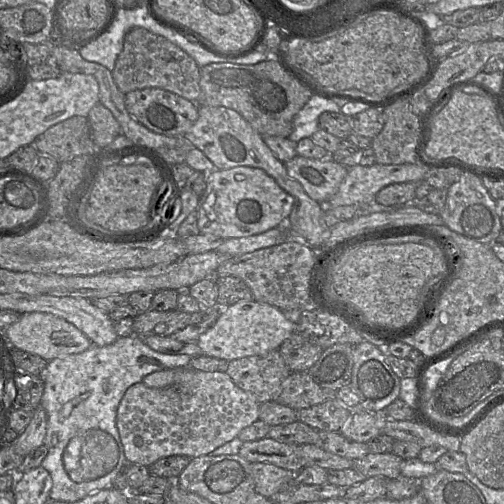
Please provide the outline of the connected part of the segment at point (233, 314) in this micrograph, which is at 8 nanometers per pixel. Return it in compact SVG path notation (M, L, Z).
M254 299L239 300L220 309L217 321L200 335L197 345L205 356L232 361L249 356L266 355L277 350L294 332L296 324L288 320L279 308Z

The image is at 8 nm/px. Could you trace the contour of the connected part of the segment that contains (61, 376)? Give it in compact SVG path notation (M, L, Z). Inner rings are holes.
M138 336L118 337L107 346L93 343L82 353L48 361L40 373L44 391L40 405L47 412L44 444L48 454L41 466L52 478L50 501L76 502L88 495L113 488L122 469L128 467L116 427L118 406L127 389L156 371L187 368L189 355L167 355L147 346Z

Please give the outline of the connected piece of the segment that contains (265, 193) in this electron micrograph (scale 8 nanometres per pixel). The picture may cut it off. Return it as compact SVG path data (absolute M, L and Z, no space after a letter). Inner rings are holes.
M237 166L227 170L214 169L208 175L206 188L199 198L198 228L200 233L212 234L222 239L241 238L263 233L269 229L283 226L287 222L294 198L282 189L278 183L260 168Z

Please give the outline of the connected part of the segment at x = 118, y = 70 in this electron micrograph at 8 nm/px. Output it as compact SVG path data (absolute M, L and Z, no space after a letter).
M141 27L132 28L125 35L123 49L116 59L112 75L124 94L156 87L193 102L200 95L200 67L194 59L168 39Z

